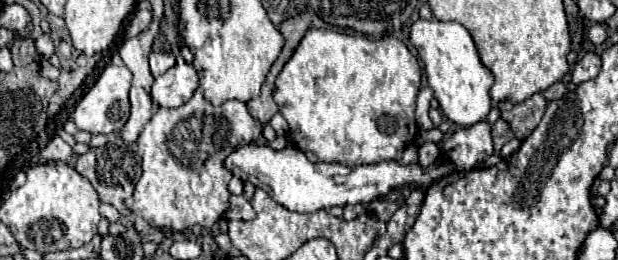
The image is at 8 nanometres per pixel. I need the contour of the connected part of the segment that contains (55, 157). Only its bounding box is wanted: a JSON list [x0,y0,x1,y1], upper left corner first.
[41,137,73,161]

